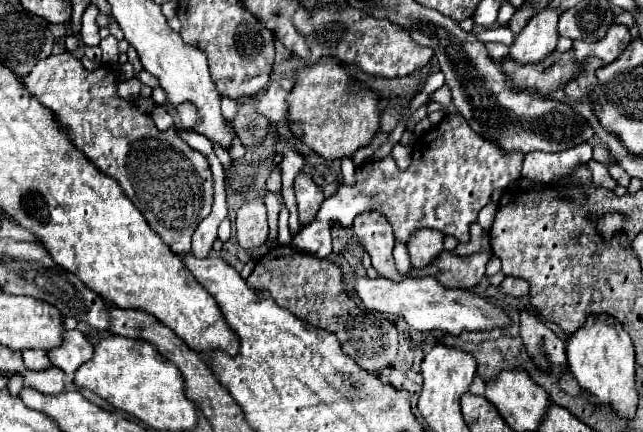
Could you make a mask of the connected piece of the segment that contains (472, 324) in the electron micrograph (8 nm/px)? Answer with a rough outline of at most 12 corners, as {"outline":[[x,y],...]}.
{"outline":[[433,276],[353,278],[367,310],[415,330],[491,332],[495,304]]}

